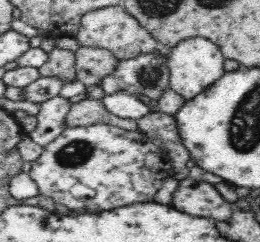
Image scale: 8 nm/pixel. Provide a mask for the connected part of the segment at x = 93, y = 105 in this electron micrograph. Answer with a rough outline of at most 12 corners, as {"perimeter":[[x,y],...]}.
{"perimeter":[[100,99],[72,103],[64,124],[70,128],[108,124],[130,132],[138,123],[106,112]]}

